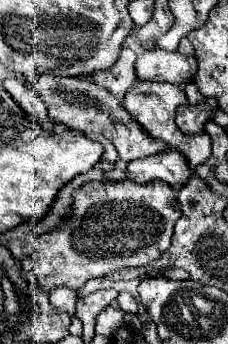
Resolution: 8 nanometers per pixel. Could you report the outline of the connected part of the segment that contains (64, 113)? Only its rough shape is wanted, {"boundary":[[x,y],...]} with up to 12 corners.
{"boundary":[[26,77],[48,117],[122,161],[170,151],[88,77]]}

